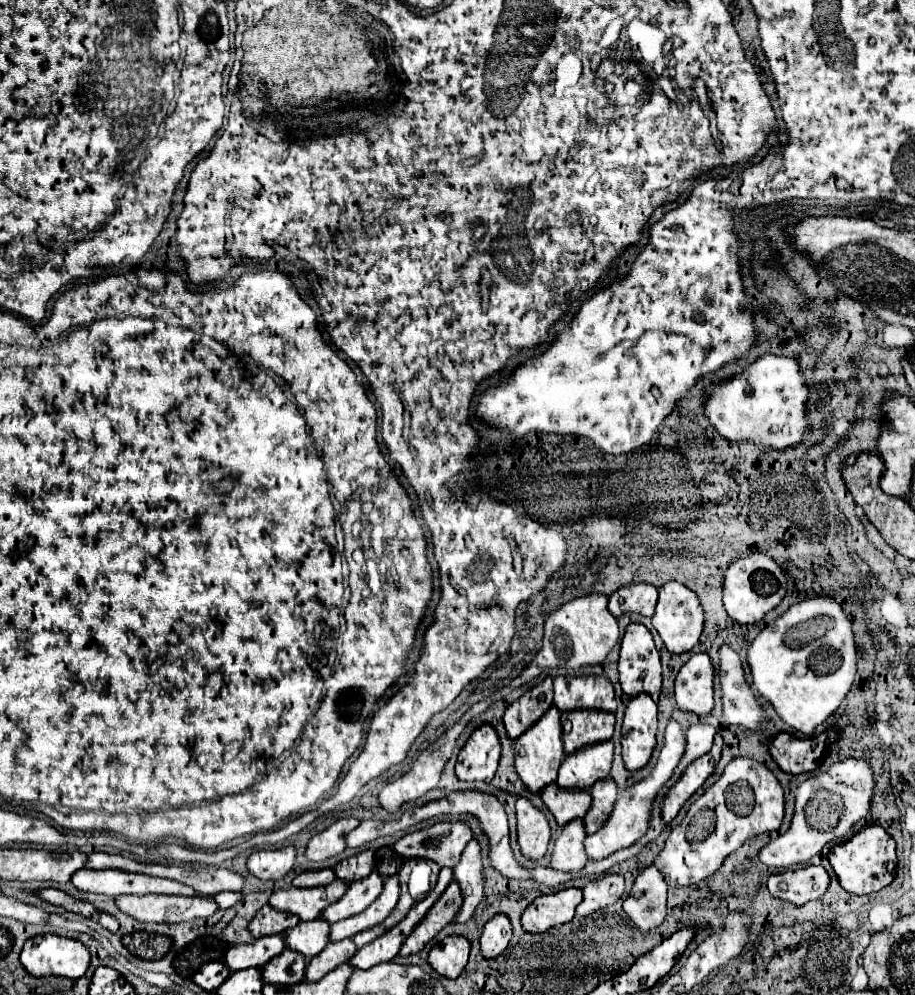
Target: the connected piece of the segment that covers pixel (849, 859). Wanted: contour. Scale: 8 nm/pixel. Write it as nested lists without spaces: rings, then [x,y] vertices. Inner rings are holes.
[[[869,825],[869,827],[861,829],[847,843],[835,845],[829,851],[829,863],[835,869],[839,883],[845,891],[855,893],[855,895],[869,895],[869,893],[881,891],[883,887],[891,885],[895,879],[895,869],[897,869],[895,841],[883,827]]]

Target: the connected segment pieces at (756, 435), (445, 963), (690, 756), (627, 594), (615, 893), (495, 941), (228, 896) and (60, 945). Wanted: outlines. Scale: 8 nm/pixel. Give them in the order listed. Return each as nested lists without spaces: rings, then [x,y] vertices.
[[[763,355],[741,375],[725,381],[721,385],[711,385],[707,401],[703,405],[705,415],[711,425],[729,441],[751,441],[763,451],[787,451],[791,447],[799,447],[805,441],[805,433],[809,431],[807,421],[807,403],[809,403],[809,385],[801,375],[801,367],[797,359]]]
[[[461,935],[445,937],[437,943],[429,953],[429,965],[447,979],[455,979],[467,965],[469,957],[469,941]]]
[[[693,725],[693,727],[689,727],[687,729],[687,751],[685,751],[679,765],[689,765],[697,757],[709,753],[711,747],[713,747],[715,733],[717,733],[717,729],[713,725]]]
[[[647,583],[621,587],[617,593],[609,597],[609,611],[615,617],[625,613],[641,613],[645,617],[653,617],[657,603],[657,589]]]
[[[607,873],[583,887],[583,901],[577,905],[577,917],[589,915],[597,909],[613,905],[623,895],[623,875]]]
[[[495,915],[481,933],[481,953],[485,959],[493,959],[505,951],[511,939],[511,923],[505,915]]]
[[[219,893],[213,897],[219,907],[231,907],[237,903],[237,899],[241,899],[241,893]]]
[[[59,935],[31,937],[21,955],[21,965],[31,977],[67,977],[79,979],[89,967],[89,951],[83,943]]]

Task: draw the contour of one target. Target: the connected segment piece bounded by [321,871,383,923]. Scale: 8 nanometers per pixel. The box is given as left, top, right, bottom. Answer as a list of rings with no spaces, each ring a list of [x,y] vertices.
[[[373,871],[369,877],[353,881],[347,887],[345,895],[321,913],[321,919],[327,923],[337,923],[341,919],[353,917],[353,915],[365,911],[365,907],[369,907],[377,899],[381,889],[383,889],[383,879],[381,879],[381,875],[377,875],[377,871]]]

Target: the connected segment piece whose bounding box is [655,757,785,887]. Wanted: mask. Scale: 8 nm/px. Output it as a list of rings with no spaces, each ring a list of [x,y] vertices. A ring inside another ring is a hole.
[[[737,757],[725,767],[719,781],[715,781],[691,805],[681,825],[677,825],[671,831],[663,851],[655,857],[655,867],[663,873],[663,879],[667,881],[669,887],[697,885],[699,881],[713,875],[721,867],[725,857],[737,851],[749,837],[777,831],[783,821],[783,815],[785,815],[785,795],[773,771],[759,761]],[[735,781],[747,781],[755,791],[755,809],[747,817],[737,817],[725,807],[725,797],[723,797],[725,787]]]

